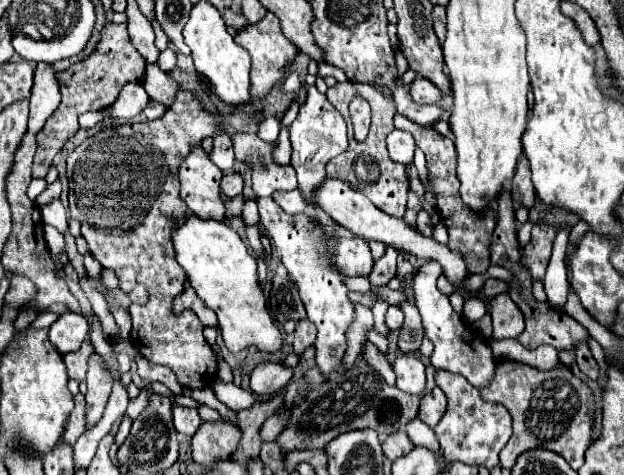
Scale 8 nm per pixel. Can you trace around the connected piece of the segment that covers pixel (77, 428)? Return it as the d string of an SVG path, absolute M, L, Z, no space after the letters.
M79 393L75 395L75 409L69 415L69 421L65 425L65 433L63 433L63 441L73 445L83 433L85 433L85 397Z

